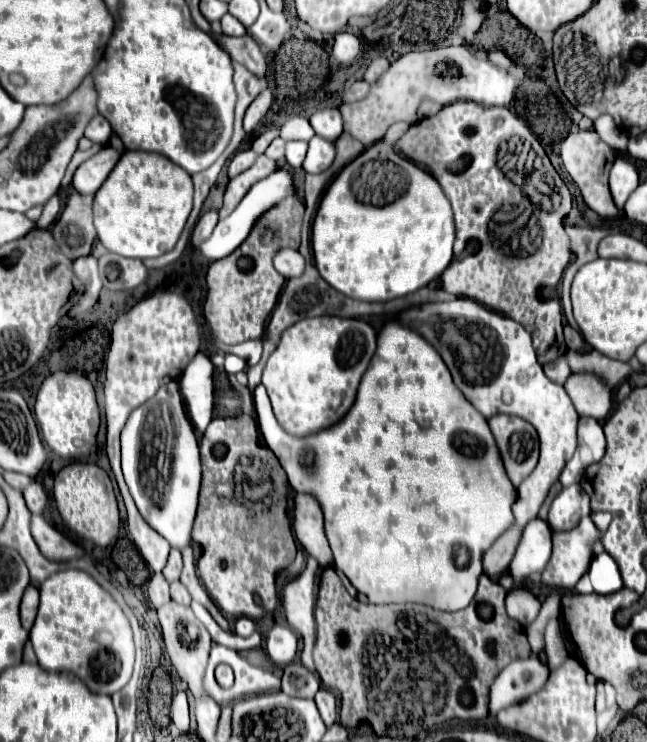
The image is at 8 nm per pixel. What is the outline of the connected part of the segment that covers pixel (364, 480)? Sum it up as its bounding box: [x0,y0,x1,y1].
[254,322,516,612]

